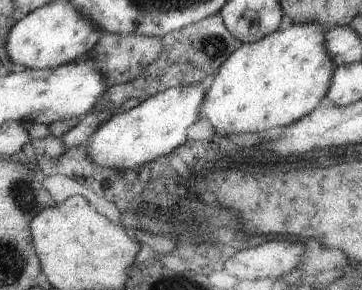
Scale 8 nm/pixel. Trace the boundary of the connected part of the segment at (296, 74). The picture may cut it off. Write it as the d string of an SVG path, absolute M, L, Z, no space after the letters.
M321 23L291 24L251 43L241 44L221 63L199 105L199 118L207 119L217 135L223 133L261 133L267 127L284 127L313 111L325 96L335 66L325 53L325 28Z

